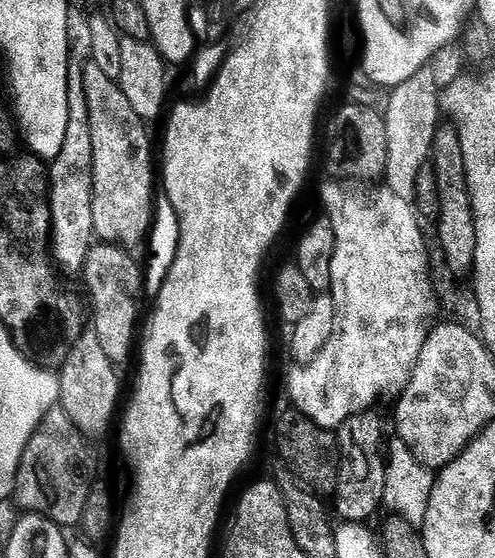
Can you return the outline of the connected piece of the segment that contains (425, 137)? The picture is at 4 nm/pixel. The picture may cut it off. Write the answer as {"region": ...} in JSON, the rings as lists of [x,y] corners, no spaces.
{"region":[[[430,67],[418,71],[404,83],[391,88],[384,105],[386,123],[387,165],[383,180],[385,190],[403,201],[415,200],[416,181],[420,168],[429,162],[436,130],[441,124],[440,86]]]}

